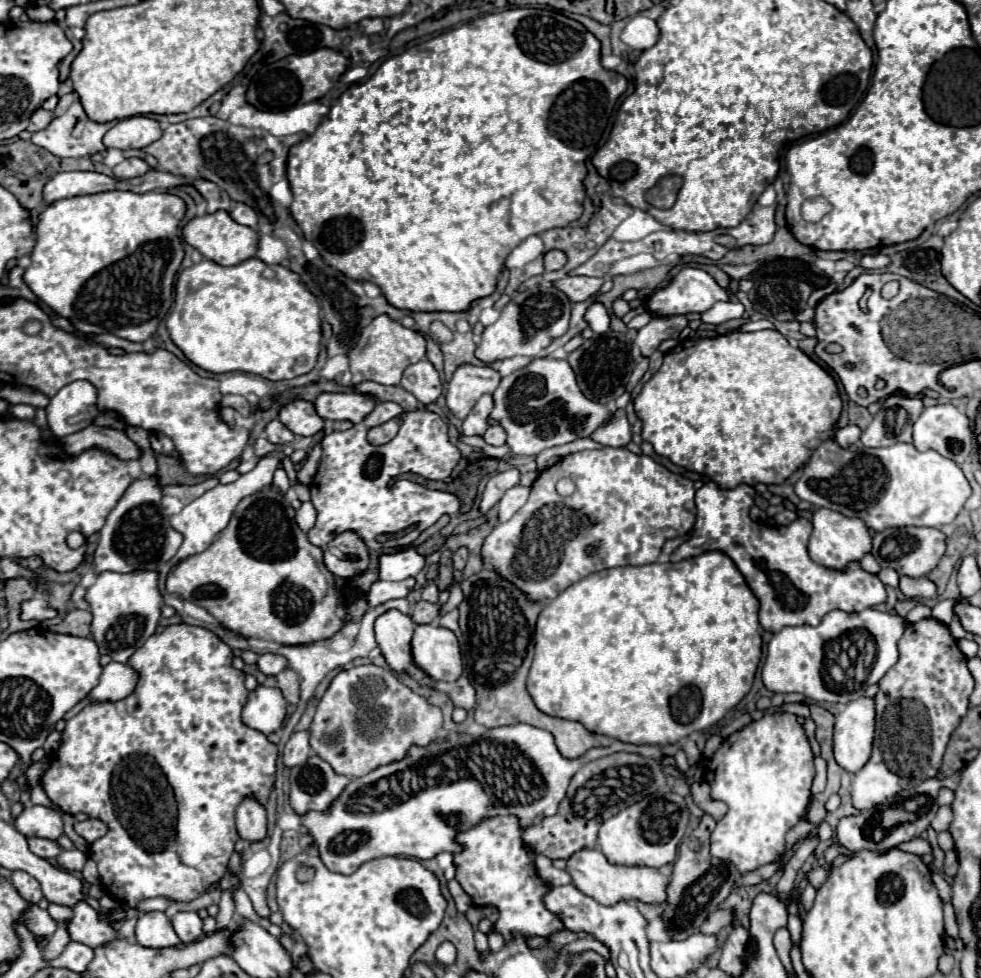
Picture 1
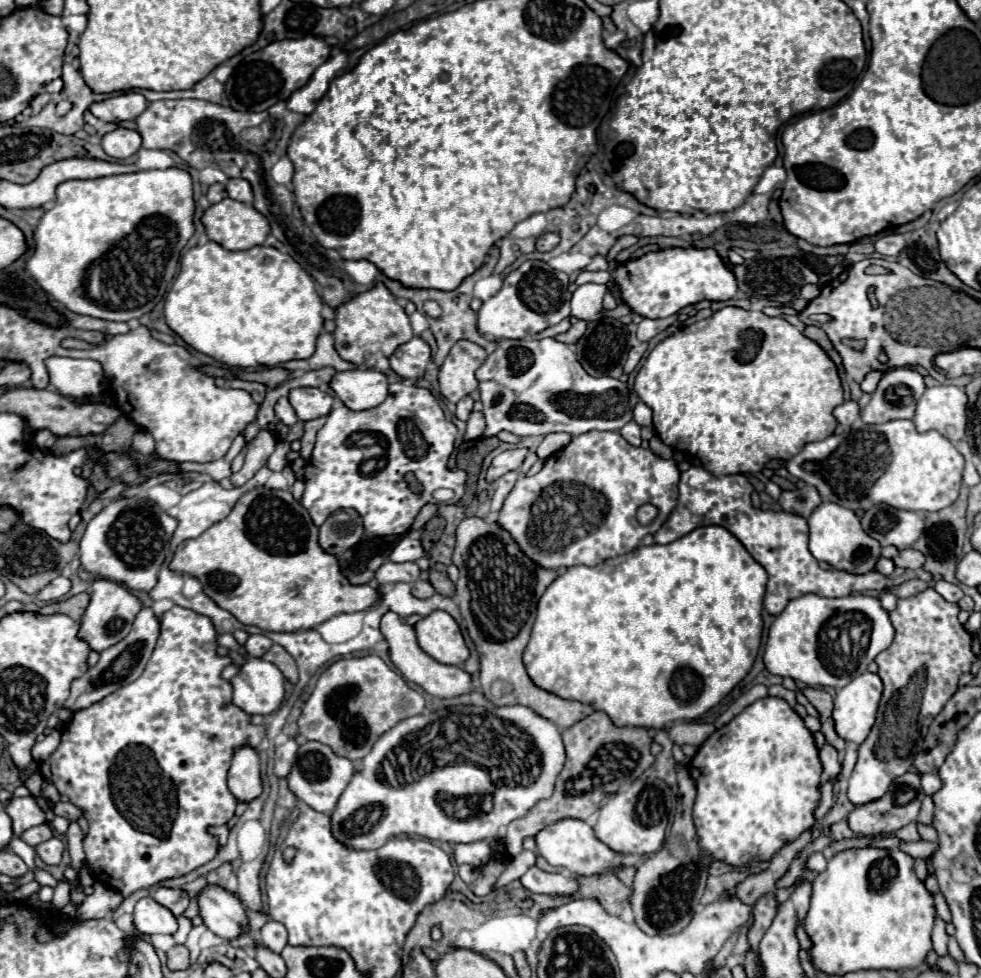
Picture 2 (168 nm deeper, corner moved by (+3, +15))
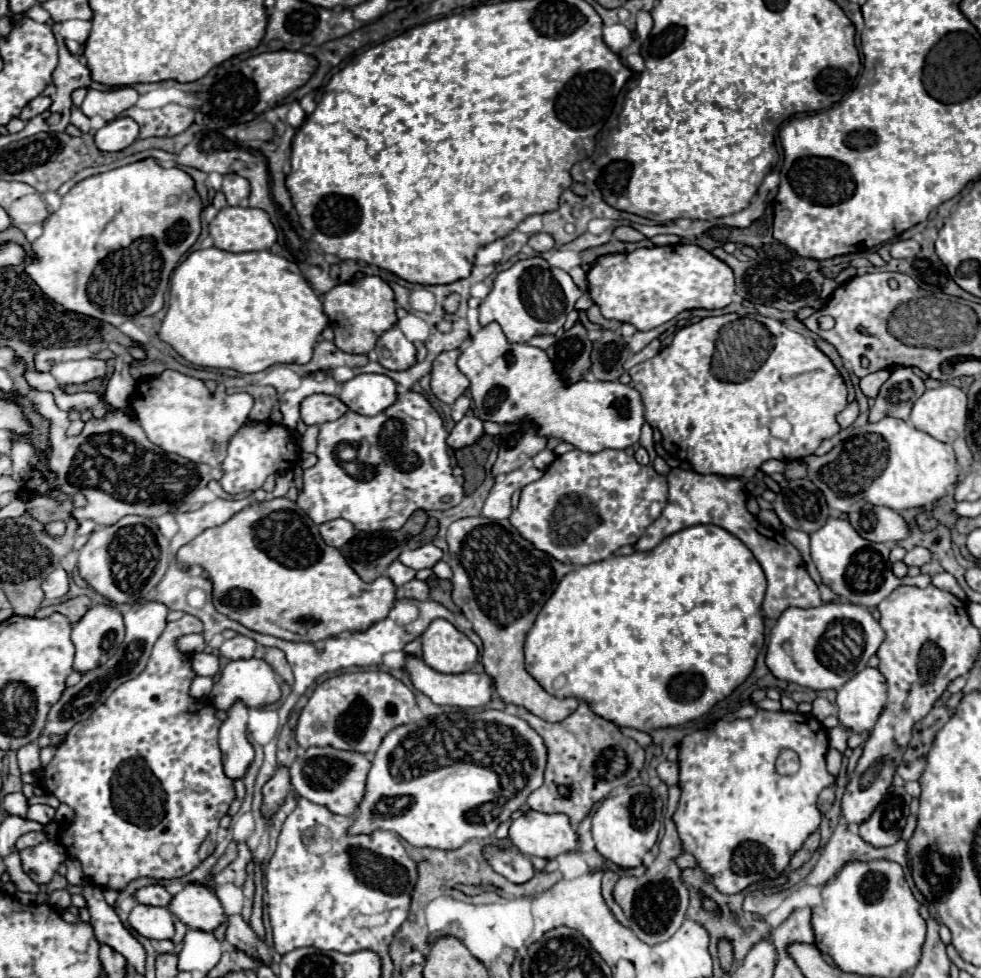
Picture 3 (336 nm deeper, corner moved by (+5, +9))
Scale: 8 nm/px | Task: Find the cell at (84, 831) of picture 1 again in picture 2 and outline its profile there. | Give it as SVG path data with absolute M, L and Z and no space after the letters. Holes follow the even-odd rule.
M57 802L55 808L53 808L53 814L63 816L63 818L67 818L67 820L71 820L71 822L75 822L75 820L79 820L79 818L83 816L81 808L77 808L77 806L71 804L71 802Z

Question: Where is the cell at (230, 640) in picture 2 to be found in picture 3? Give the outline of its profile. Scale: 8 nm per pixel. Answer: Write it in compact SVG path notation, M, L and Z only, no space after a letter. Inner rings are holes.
M247 658L247 660L231 660L223 670L221 670L221 678L219 682L215 682L209 700L217 710L229 710L231 704L235 700L243 700L249 708L261 708L265 704L273 704L277 698L281 696L275 672L271 670L271 666L267 666L267 662L259 660L259 658Z

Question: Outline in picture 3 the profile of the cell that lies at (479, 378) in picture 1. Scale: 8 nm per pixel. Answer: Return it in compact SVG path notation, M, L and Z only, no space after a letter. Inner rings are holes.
M459 350L441 352L431 368L431 392L445 404L453 404L467 388L467 376L457 368Z

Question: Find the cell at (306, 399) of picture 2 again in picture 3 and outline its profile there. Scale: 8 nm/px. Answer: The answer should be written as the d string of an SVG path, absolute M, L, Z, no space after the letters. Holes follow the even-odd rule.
M313 394L301 402L301 420L305 424L323 424L343 416L349 408L337 398L329 394Z

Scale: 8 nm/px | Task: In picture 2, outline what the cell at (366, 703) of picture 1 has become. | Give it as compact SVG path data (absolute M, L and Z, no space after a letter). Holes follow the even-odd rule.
M379 656L341 658L319 676L313 694L299 716L299 734L333 748L337 756L357 762L369 754L381 734L423 710L425 698L409 688L403 676L391 670Z

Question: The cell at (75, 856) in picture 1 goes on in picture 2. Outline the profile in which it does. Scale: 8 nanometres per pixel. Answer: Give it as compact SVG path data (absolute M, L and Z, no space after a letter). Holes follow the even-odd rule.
M51 838L43 844L39 844L35 850L45 864L59 864L61 856L63 856L63 850L65 850L65 844L59 838Z

